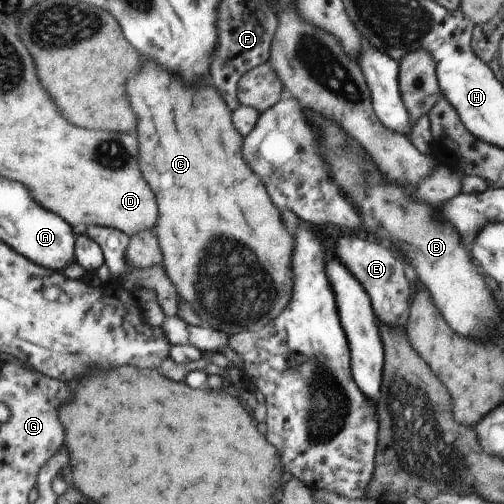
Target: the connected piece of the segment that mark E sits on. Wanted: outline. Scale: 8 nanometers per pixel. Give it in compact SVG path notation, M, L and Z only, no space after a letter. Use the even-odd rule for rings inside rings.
M339 236L333 244L333 254L337 254L337 259L353 274L368 298L371 298L372 310L377 310L377 318L381 318L381 323L395 324L399 318L407 316L411 290L403 276L403 264L387 248L379 246L377 242L367 242L365 238Z

